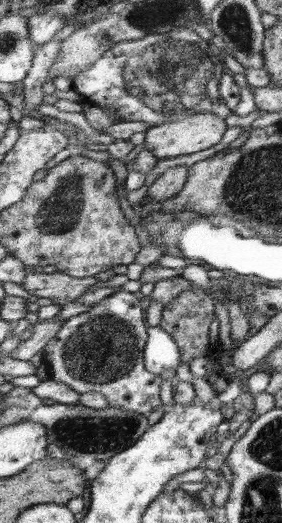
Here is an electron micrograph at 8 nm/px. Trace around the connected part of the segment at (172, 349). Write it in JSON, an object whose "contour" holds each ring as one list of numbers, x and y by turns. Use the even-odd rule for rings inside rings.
{"contour":[[160,325,148,328,148,341,144,348,144,364,155,375,165,370,179,369,182,362,180,346,174,336]]}

